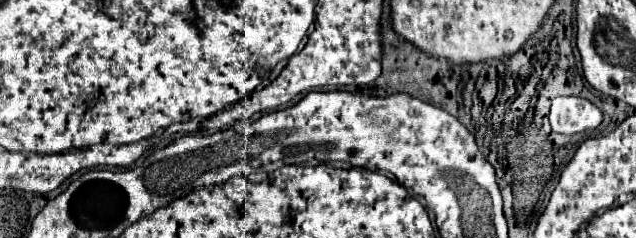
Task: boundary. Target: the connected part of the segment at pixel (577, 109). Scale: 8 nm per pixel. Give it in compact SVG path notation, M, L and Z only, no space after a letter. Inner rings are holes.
M557 97L553 99L549 121L553 131L575 135L581 131L597 129L603 121L601 111L581 97Z

